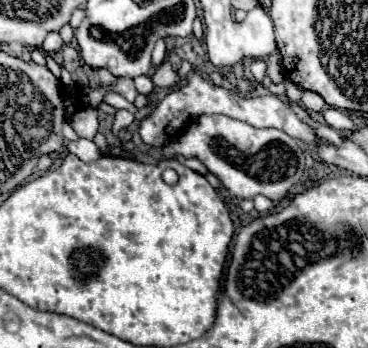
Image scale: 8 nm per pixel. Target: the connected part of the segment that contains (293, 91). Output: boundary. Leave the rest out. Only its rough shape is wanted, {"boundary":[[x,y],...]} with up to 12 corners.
{"boundary":[[288,77],[284,79],[286,97],[292,103],[300,103],[302,89],[292,83]]}

